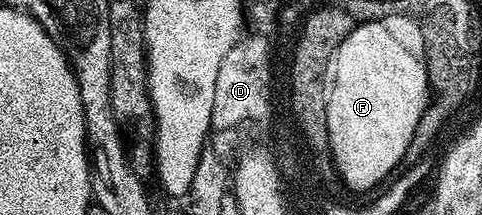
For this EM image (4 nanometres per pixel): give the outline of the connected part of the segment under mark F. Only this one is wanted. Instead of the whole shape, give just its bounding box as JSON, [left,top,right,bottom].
[326,21,431,189]

